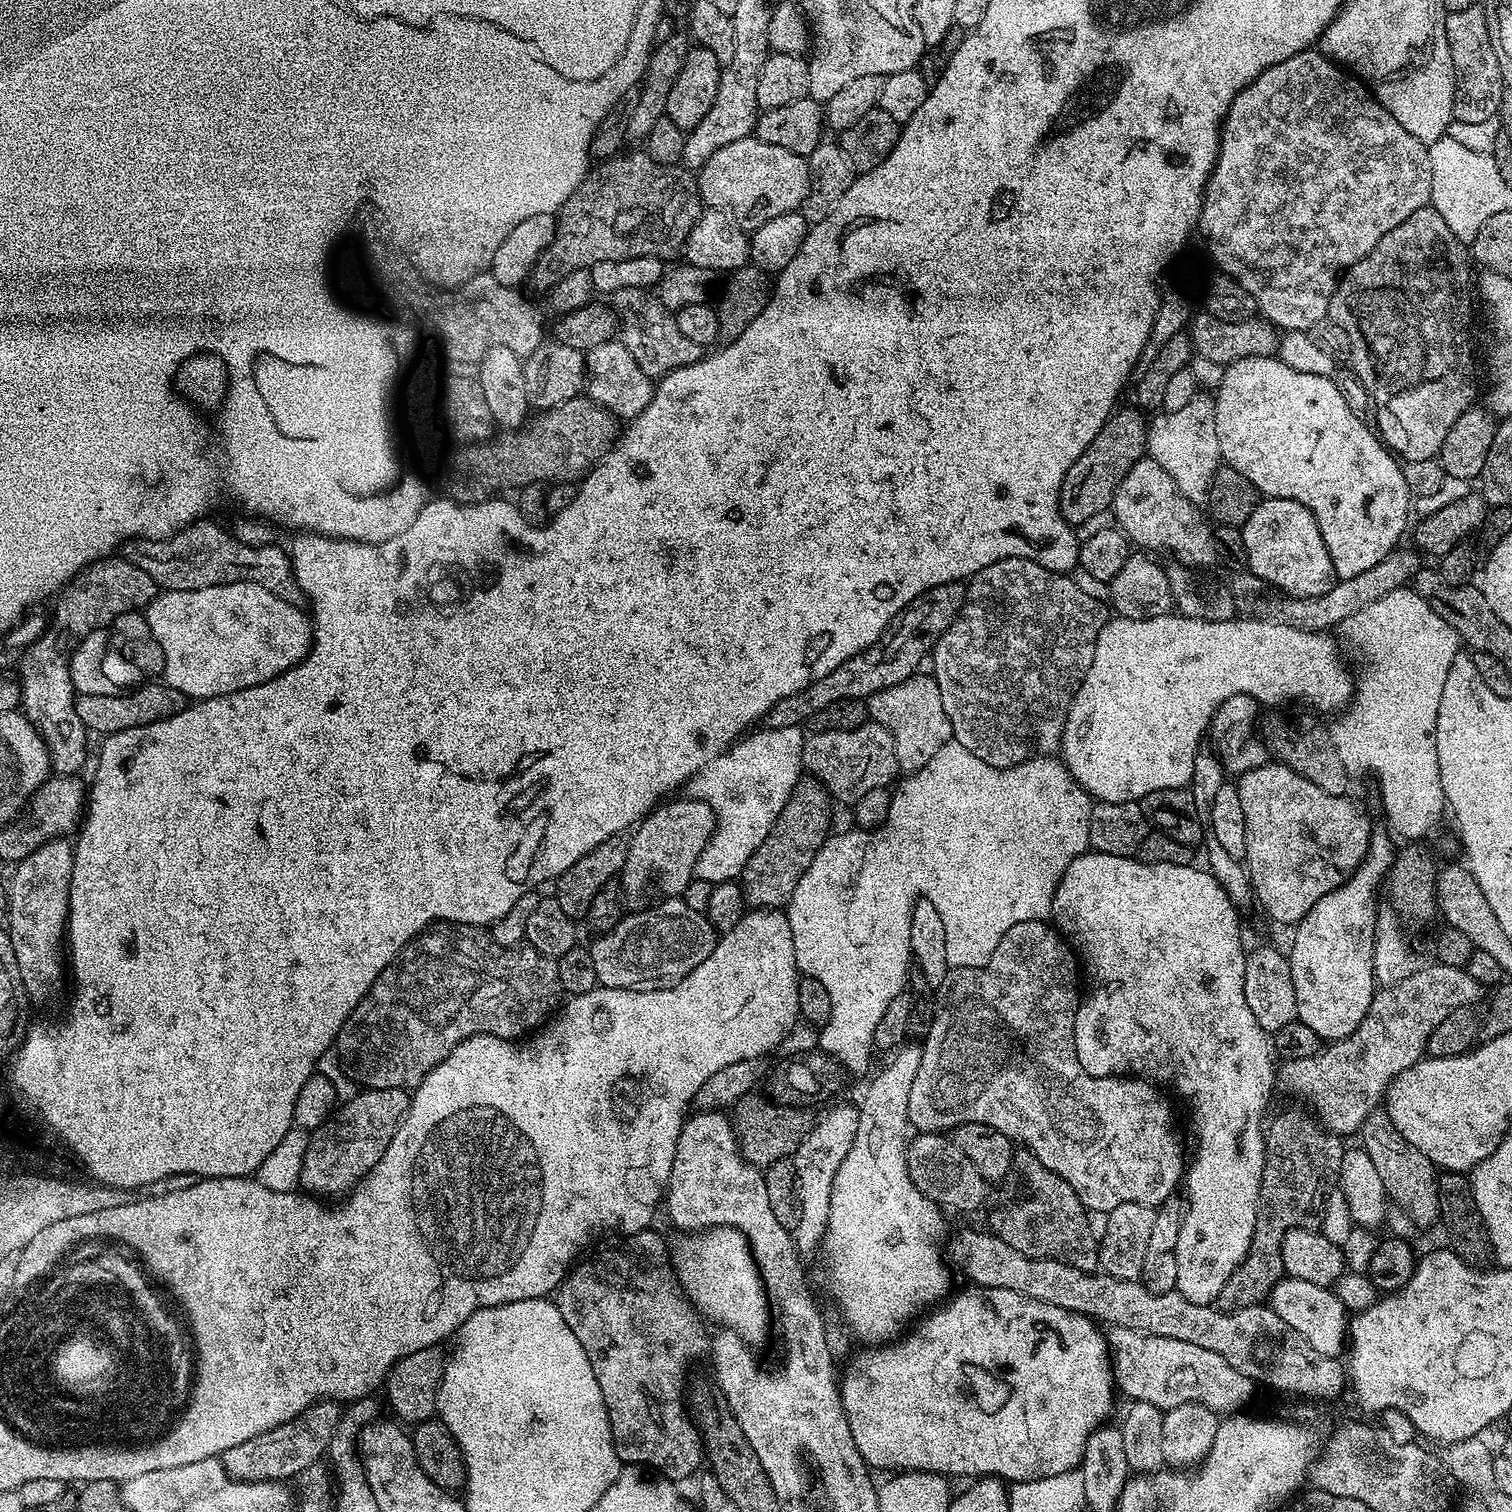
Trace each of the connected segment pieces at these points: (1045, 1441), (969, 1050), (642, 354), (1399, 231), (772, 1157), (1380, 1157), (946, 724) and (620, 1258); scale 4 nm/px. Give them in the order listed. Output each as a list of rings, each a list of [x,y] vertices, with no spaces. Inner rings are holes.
[[[968,1286],[965,1292],[958,1292],[951,1297],[952,1304],[945,1303],[929,1311],[912,1333],[909,1331],[895,1342],[889,1342],[883,1346],[865,1347],[860,1350],[864,1352],[858,1353],[849,1362],[845,1372],[843,1369],[842,1379],[839,1381],[840,1402],[848,1419],[850,1434],[864,1463],[872,1470],[885,1468],[888,1474],[895,1473],[897,1470],[901,1473],[932,1472],[936,1476],[945,1478],[953,1478],[952,1476],[999,1477],[1004,1482],[1054,1478],[1058,1474],[1079,1469],[1090,1434],[1101,1427],[1107,1421],[1104,1419],[1112,1412],[1114,1381],[1105,1333],[1097,1327],[1091,1316],[1083,1316],[1081,1312],[1071,1312],[1062,1306],[1054,1306],[1050,1302],[1038,1302],[1034,1298],[1026,1298],[1014,1290]]]
[[[1044,920],[1018,922],[1018,926],[1010,926],[1010,930],[1006,930],[1006,934],[998,942],[992,957],[982,967],[949,970],[944,983],[939,985],[935,993],[934,1018],[927,1036],[922,1040],[924,1053],[918,1068],[918,1078],[914,1078],[914,1086],[908,1095],[908,1123],[917,1133],[940,1134],[956,1128],[959,1124],[976,1122],[981,1128],[992,1128],[1008,1138],[1016,1138],[1026,1143],[1023,1145],[1032,1151],[1047,1169],[1058,1174],[1071,1186],[1087,1211],[1109,1213],[1126,1202],[1159,1207],[1177,1191],[1184,1173],[1184,1157],[1182,1158],[1182,1148],[1172,1130],[1172,1114],[1168,1107],[1162,1106],[1158,1097],[1146,1096],[1148,1084],[1145,1079],[1094,1076],[1086,1074],[1086,1070],[1082,1069],[1082,1064],[1078,1061],[1077,1047],[1074,1046],[1074,1018],[1082,999],[1081,989],[1076,989],[1079,984],[1081,987],[1082,976],[1078,971],[1077,953],[1069,947],[1065,937],[1061,936],[1051,923]]]
[[[627,288],[611,293],[610,307],[618,321],[618,339],[630,352],[634,362],[642,366],[646,375],[659,378],[682,366],[690,366],[702,358],[702,346],[690,342],[678,331],[675,315],[661,306],[660,301],[647,288]]]
[[[1431,206],[1422,210],[1414,210],[1402,226],[1396,226],[1366,254],[1354,266],[1350,266],[1348,271],[1341,275],[1336,281],[1336,289],[1330,298],[1327,319],[1333,320],[1342,330],[1346,330],[1346,338],[1350,338],[1350,361],[1351,371],[1354,373],[1361,386],[1368,394],[1371,407],[1374,409],[1374,420],[1380,423],[1378,435],[1385,445],[1401,461],[1404,462],[1422,462],[1430,460],[1440,455],[1442,442],[1446,442],[1446,434],[1450,434],[1450,426],[1462,418],[1462,414],[1473,407],[1476,396],[1476,368],[1472,365],[1472,344],[1468,341],[1468,327],[1472,324],[1472,296],[1474,300],[1474,272],[1472,276],[1473,265],[1470,263],[1469,249],[1458,238],[1454,238],[1450,226],[1446,226],[1446,221],[1442,219],[1442,214]]]
[[[749,1094],[736,1101],[730,1112],[730,1119],[744,1161],[763,1170],[774,1162],[787,1160],[795,1154],[810,1134],[814,1117],[812,1118],[813,1113],[807,1108],[791,1108],[785,1104],[776,1104],[763,1095],[756,1095]]]
[[[1373,1110],[1358,1129],[1359,1143],[1374,1162],[1378,1175],[1382,1178],[1387,1199],[1396,1202],[1399,1211],[1412,1219],[1413,1225],[1436,1224],[1440,1218],[1438,1202],[1438,1169],[1431,1156],[1422,1154],[1416,1144],[1410,1143],[1396,1129],[1396,1121],[1388,1117],[1384,1110]]]
[[[917,674],[906,682],[898,682],[898,686],[878,690],[878,694],[869,696],[866,703],[869,717],[890,730],[901,773],[922,770],[922,766],[926,766],[926,762],[930,762],[930,758],[934,758],[934,754],[952,740],[950,718],[946,718],[942,694],[938,694],[938,682],[931,674]]]
[[[656,1230],[636,1232],[623,1242],[625,1244],[620,1244],[617,1248],[612,1248],[609,1252],[604,1252],[601,1256],[586,1261],[585,1264],[577,1263],[565,1276],[560,1287],[556,1289],[554,1302],[558,1306],[562,1318],[566,1318],[566,1326],[570,1326],[570,1330],[574,1330],[574,1338],[578,1338],[578,1342],[582,1342],[582,1350],[586,1350],[586,1358],[590,1358],[592,1372],[598,1378],[598,1390],[602,1390],[602,1402],[606,1406],[606,1414],[610,1422],[610,1430],[612,1431],[618,1458],[625,1465],[640,1466],[636,1464],[645,1464],[648,1467],[645,1469],[656,1474],[663,1474],[673,1482],[681,1482],[680,1480],[686,1479],[687,1476],[694,1475],[693,1477],[695,1477],[701,1471],[701,1469],[699,1470],[700,1464],[702,1468],[706,1457],[704,1455],[704,1441],[700,1438],[700,1429],[696,1427],[689,1409],[686,1407],[684,1364],[680,1361],[680,1356],[700,1356],[703,1352],[705,1355],[710,1348],[710,1336],[709,1333],[704,1333],[704,1328],[700,1325],[701,1317],[697,1314],[684,1289],[680,1287],[680,1279],[676,1276],[676,1270],[673,1268],[670,1259],[670,1244],[667,1244],[656,1233]]]

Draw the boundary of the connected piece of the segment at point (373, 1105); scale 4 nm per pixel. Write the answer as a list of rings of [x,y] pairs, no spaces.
[[[369,1088],[360,1090],[360,1093],[353,1100],[348,1100],[345,1104],[343,1101],[335,1109],[334,1119],[325,1120],[319,1128],[308,1136],[306,1158],[302,1158],[299,1187],[305,1193],[317,1198],[340,1195],[343,1197],[351,1192],[363,1180],[364,1175],[376,1165],[378,1158],[382,1158],[382,1154],[386,1154],[386,1146],[390,1146],[398,1126],[403,1122],[404,1115],[408,1113],[409,1103],[409,1093],[403,1088]]]

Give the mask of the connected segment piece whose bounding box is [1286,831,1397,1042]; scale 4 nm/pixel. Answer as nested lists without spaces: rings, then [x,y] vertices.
[[[1373,831],[1368,837],[1368,849],[1364,855],[1364,861],[1360,863],[1356,872],[1344,884],[1338,886],[1333,892],[1328,892],[1325,897],[1320,898],[1318,902],[1310,908],[1299,923],[1295,925],[1296,933],[1292,936],[1292,949],[1287,949],[1286,955],[1290,962],[1290,974],[1294,978],[1294,994],[1296,995],[1296,1019],[1301,1020],[1306,1026],[1310,1026],[1310,1030],[1314,1030],[1314,1034],[1320,1036],[1321,1041],[1328,1040],[1344,1040],[1347,1036],[1350,1038],[1356,1036],[1358,1026],[1362,1026],[1362,1018],[1368,1016],[1370,1010],[1370,1002],[1372,996],[1378,991],[1378,981],[1376,979],[1376,971],[1374,970],[1374,946],[1376,945],[1376,913],[1378,911],[1378,903],[1376,904],[1376,891],[1381,891],[1382,885],[1385,883],[1388,871],[1392,869],[1392,862],[1396,859],[1397,849],[1392,848],[1393,837],[1387,831]]]

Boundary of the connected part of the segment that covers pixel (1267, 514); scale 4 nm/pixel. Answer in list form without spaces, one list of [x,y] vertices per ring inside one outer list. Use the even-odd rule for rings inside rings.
[[[1273,496],[1261,499],[1254,514],[1246,518],[1240,528],[1242,542],[1246,542],[1247,571],[1256,575],[1265,585],[1273,584],[1281,588],[1281,593],[1289,597],[1303,597],[1322,595],[1330,590],[1338,580],[1334,570],[1334,562],[1330,558],[1330,550],[1326,550],[1326,542],[1322,542],[1322,530],[1318,530],[1318,522],[1302,502],[1294,502],[1290,498],[1274,498]]]

